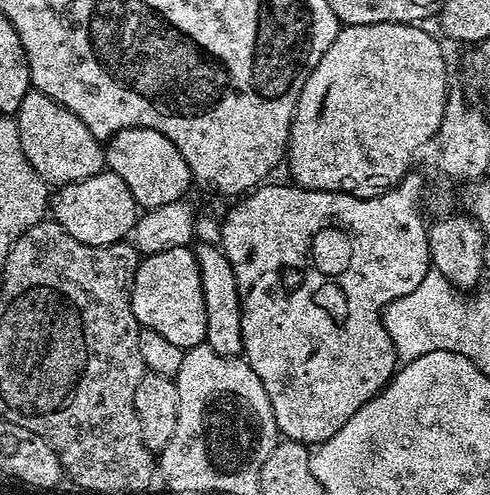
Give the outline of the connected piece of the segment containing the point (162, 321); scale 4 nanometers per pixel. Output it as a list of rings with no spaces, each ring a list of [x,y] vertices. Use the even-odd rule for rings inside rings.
[[[182,245],[143,256],[130,283],[130,306],[141,328],[157,331],[183,351],[203,344],[206,339],[206,308],[195,250]]]

